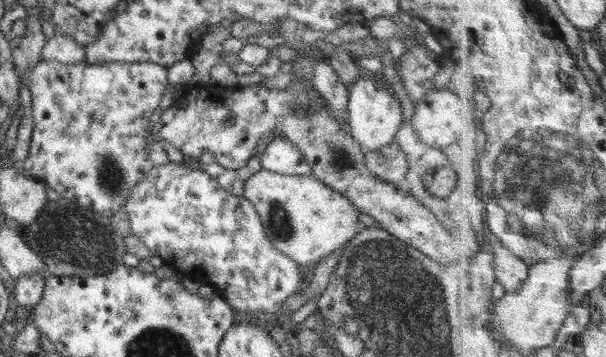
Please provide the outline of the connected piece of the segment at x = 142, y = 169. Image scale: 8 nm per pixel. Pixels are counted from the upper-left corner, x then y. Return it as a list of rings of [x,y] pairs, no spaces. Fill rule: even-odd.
[[[42,59],[32,67],[32,71],[28,71],[26,75],[18,73],[19,85],[28,86],[28,90],[32,92],[34,127],[29,143],[29,152],[24,159],[24,171],[31,177],[44,179],[47,187],[52,187],[58,192],[58,195],[65,197],[67,200],[76,202],[80,206],[92,208],[95,212],[104,216],[112,217],[118,210],[122,209],[126,198],[132,193],[132,188],[140,182],[144,175],[152,169],[152,162],[149,159],[149,153],[146,149],[147,129],[150,116],[154,114],[159,107],[162,95],[166,89],[168,81],[167,67],[152,62],[108,62],[102,65],[85,65],[85,67],[71,67],[70,65],[62,65],[58,61],[46,61]]]

